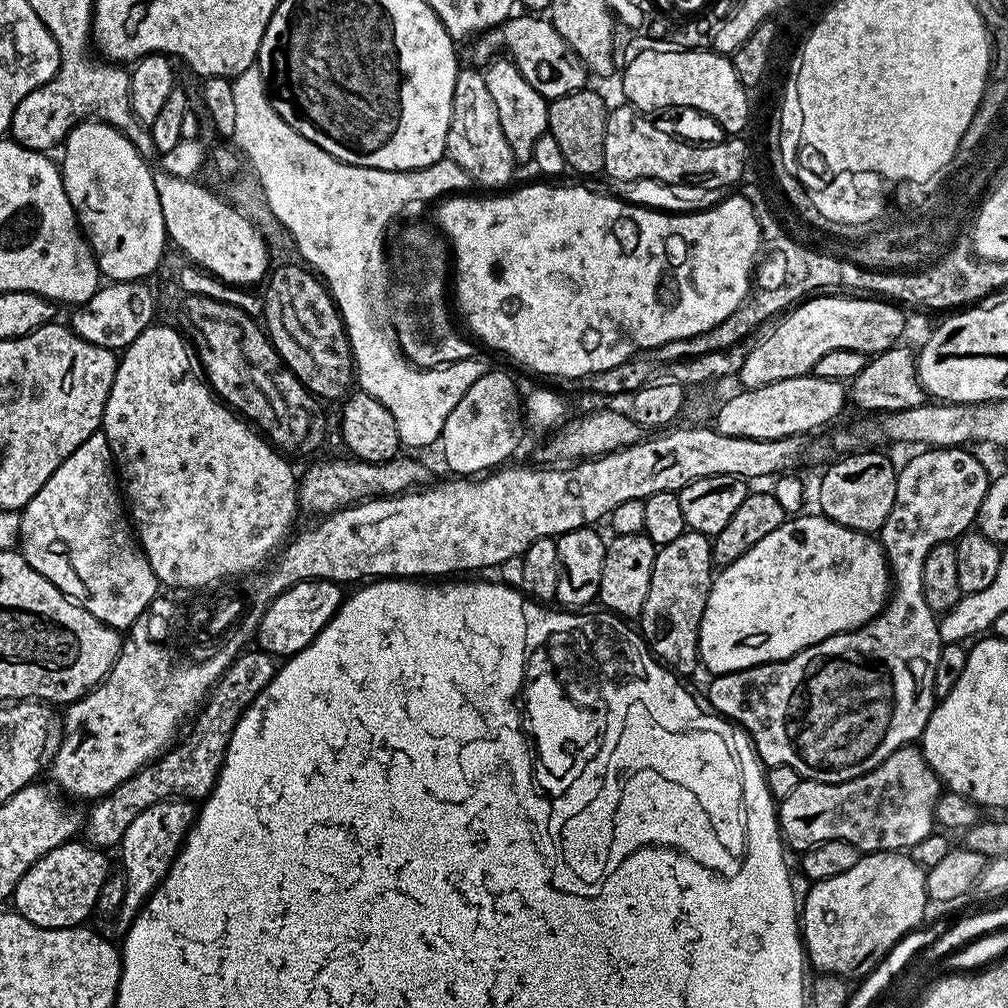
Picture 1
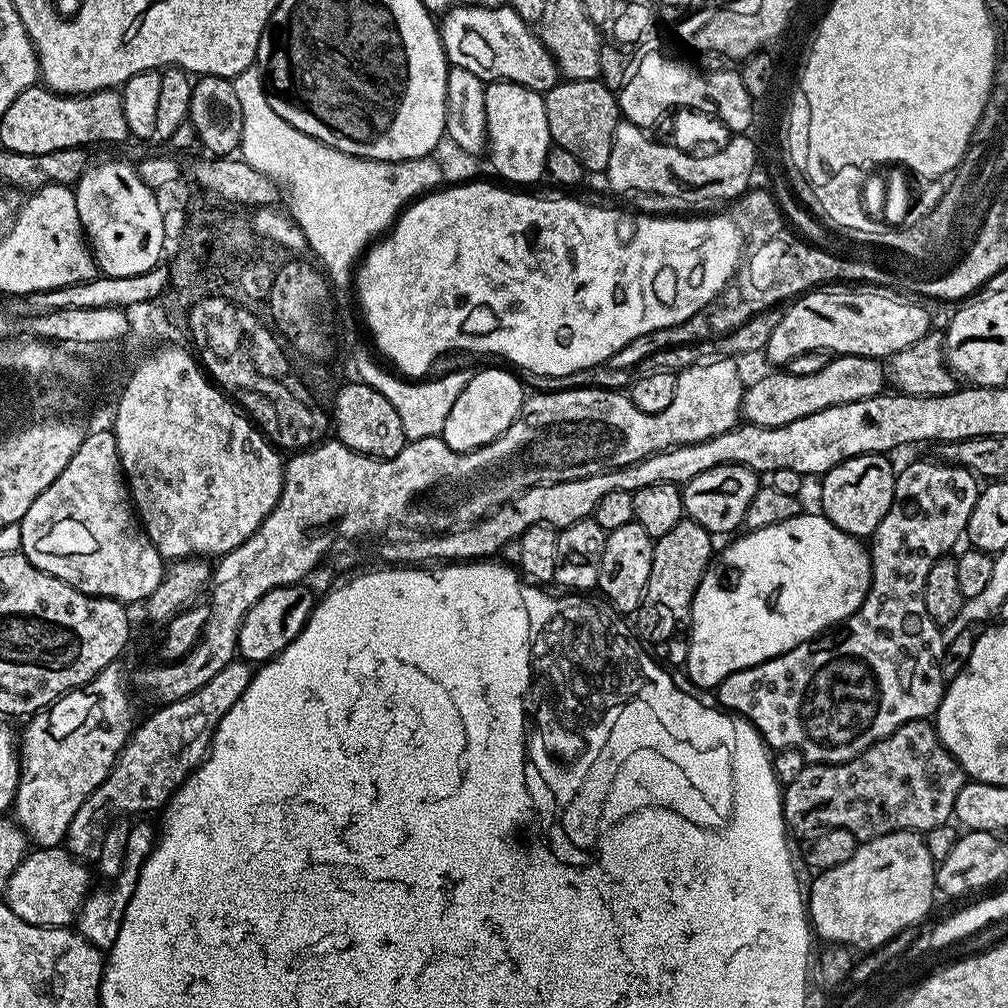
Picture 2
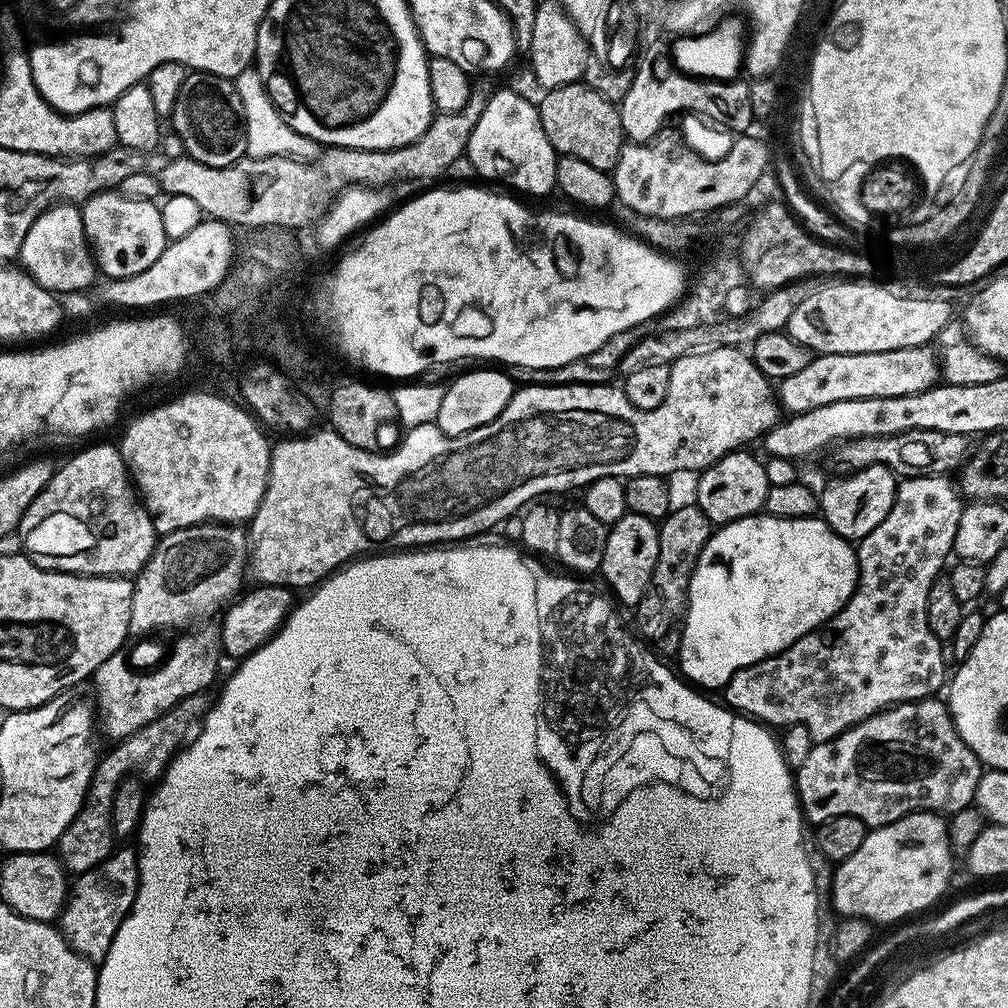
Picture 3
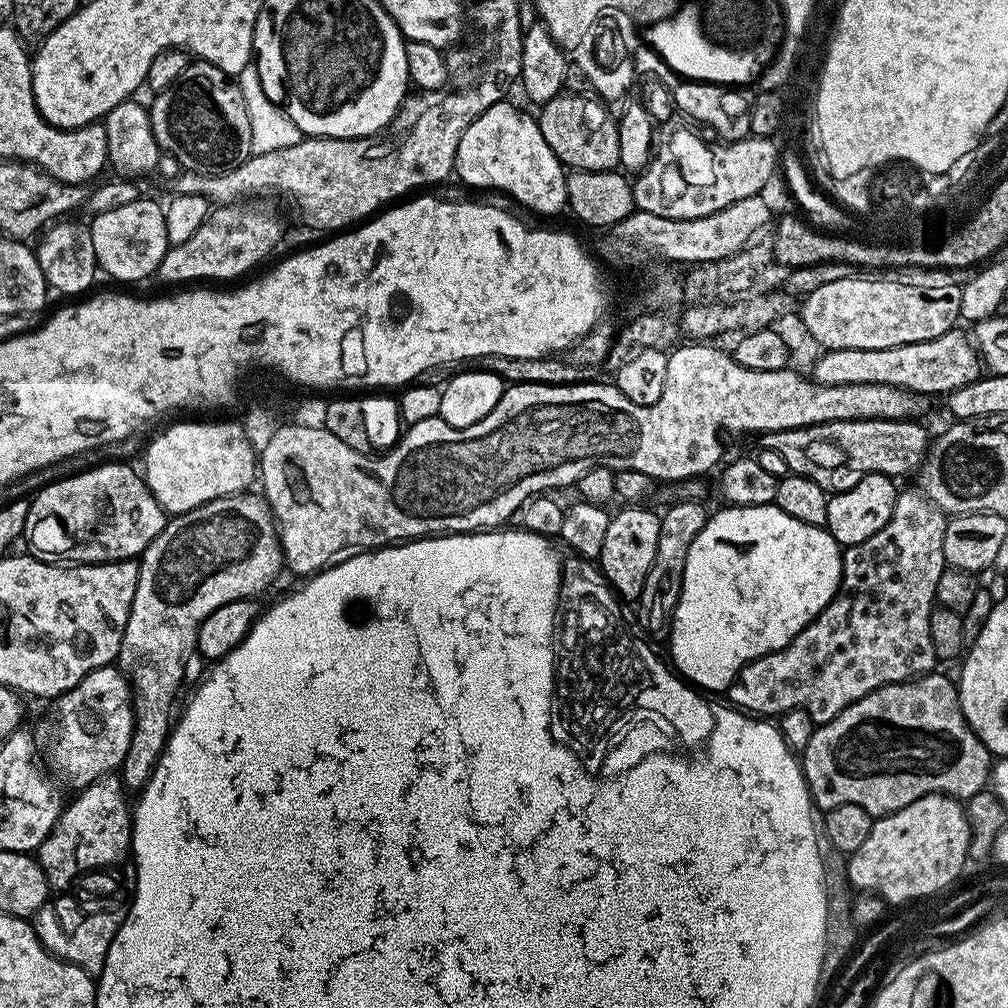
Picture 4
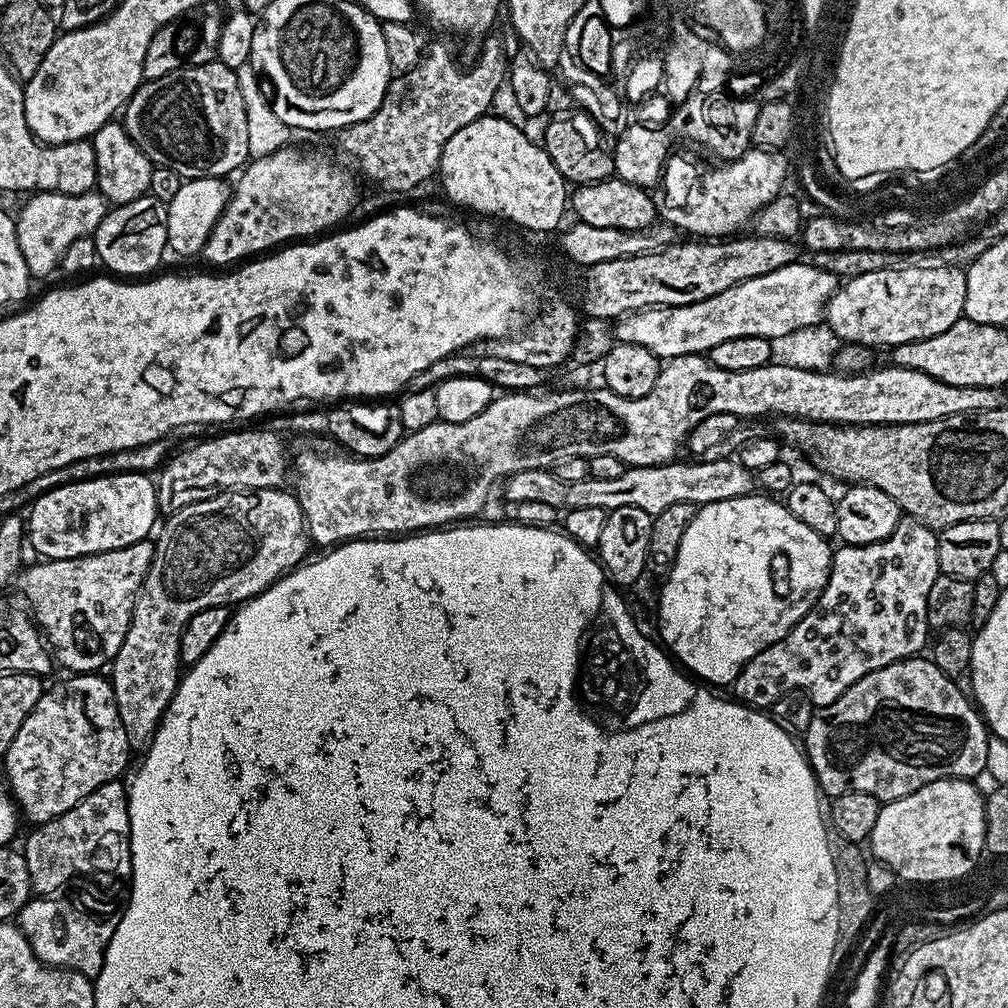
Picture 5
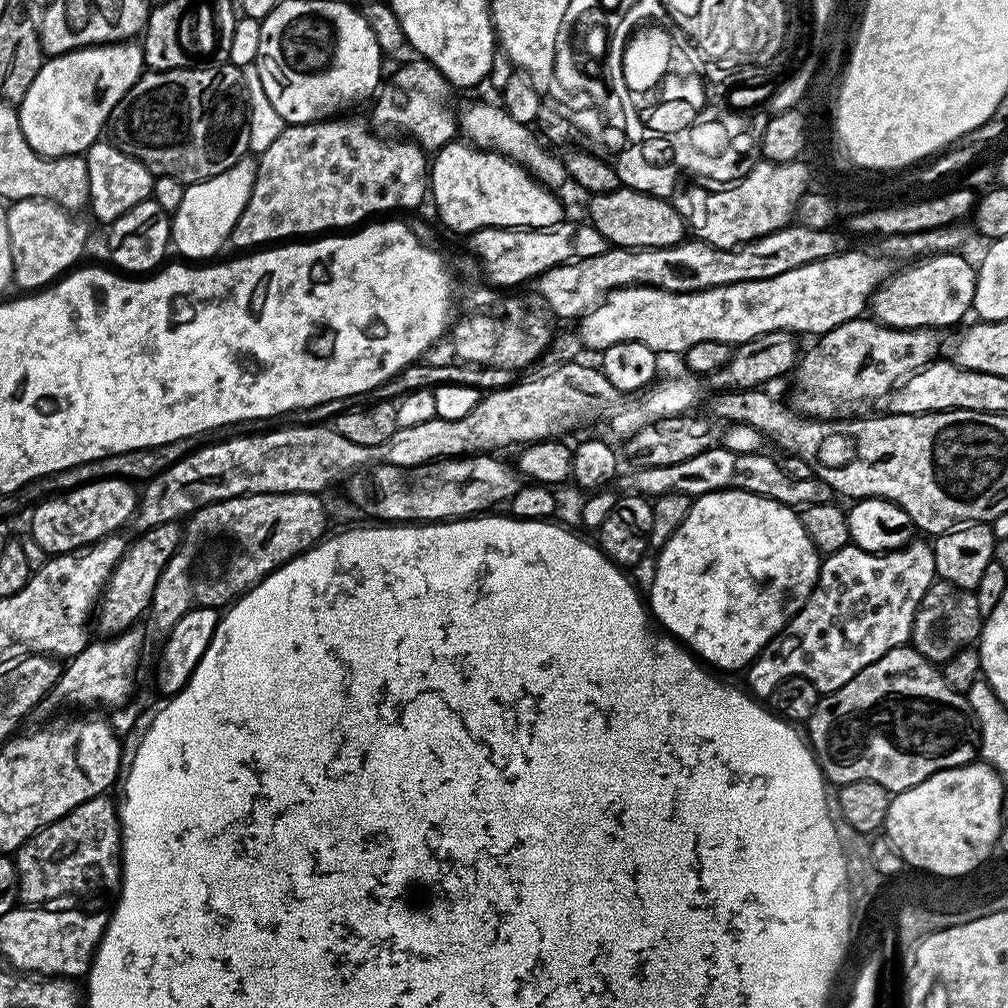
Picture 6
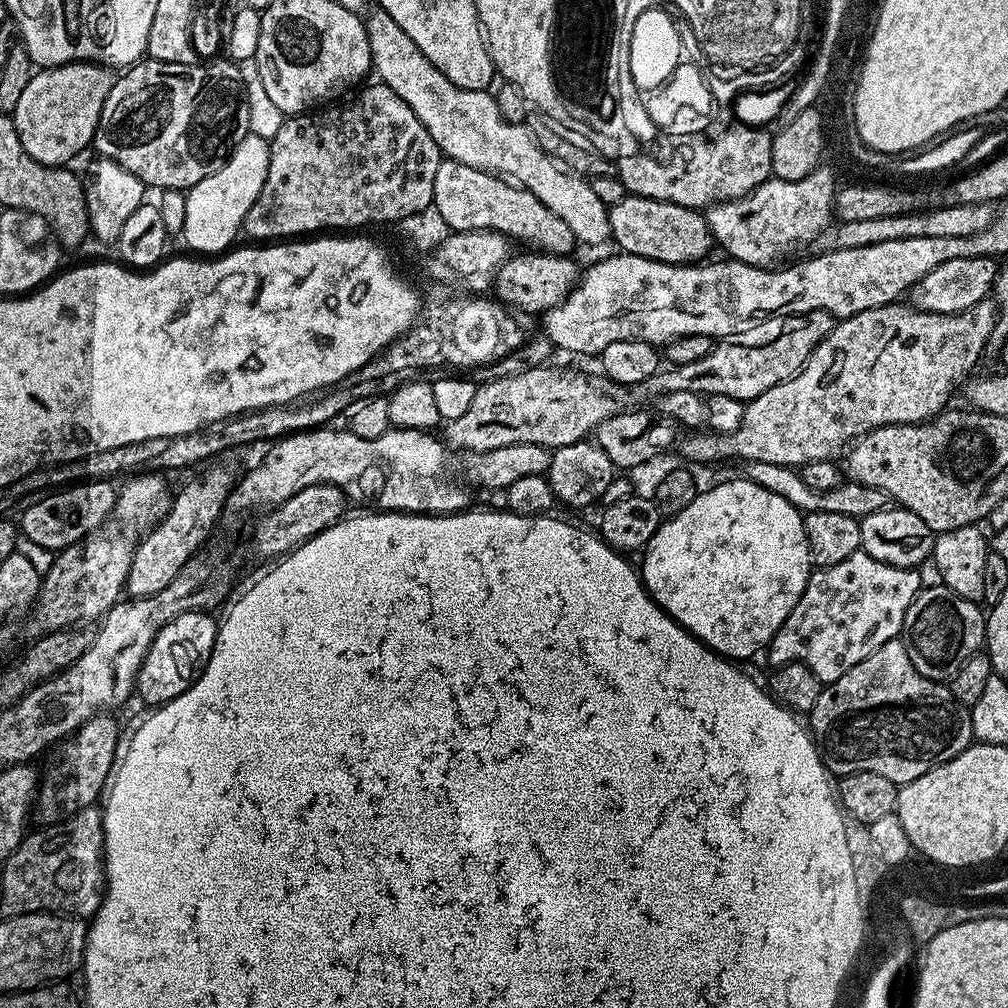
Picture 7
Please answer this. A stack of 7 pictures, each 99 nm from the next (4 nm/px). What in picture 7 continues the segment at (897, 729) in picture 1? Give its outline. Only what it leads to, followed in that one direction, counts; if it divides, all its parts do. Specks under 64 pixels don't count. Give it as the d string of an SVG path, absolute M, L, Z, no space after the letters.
M862 550L850 554L850 558L846 558L846 562L838 562L838 566L816 568L808 577L802 598L798 598L786 622L782 622L766 649L771 667L777 669L784 664L805 664L820 679L821 685L834 683L846 674L846 670L850 670L850 666L858 666L858 662L862 662L862 658L870 658L878 646L897 639L903 633L906 610L922 587L920 574L915 568L899 568L878 562L878 558L870 558L870 554Z

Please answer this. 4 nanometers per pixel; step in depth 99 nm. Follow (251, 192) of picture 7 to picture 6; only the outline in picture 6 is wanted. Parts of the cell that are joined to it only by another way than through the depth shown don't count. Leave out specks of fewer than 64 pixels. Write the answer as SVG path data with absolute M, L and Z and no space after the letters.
M245 158L239 160L230 170L222 170L222 174L214 174L214 178L206 178L197 184L189 184L182 194L182 202L176 212L171 213L170 223L172 225L171 247L181 252L183 259L188 262L208 262L220 252L223 244L227 245L232 238L232 231L250 200L250 194L254 188L256 177L256 160Z

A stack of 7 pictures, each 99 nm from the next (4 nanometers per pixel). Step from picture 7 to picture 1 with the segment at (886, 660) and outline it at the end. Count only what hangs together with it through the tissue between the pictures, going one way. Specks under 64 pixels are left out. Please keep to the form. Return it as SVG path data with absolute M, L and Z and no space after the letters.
M915 745L899 748L884 762L858 778L841 784L801 780L793 792L778 804L778 823L783 843L799 854L816 844L841 840L850 842L861 854L870 852L902 852L918 846L922 838L935 831L936 802L942 791L940 780L925 762L923 751Z

